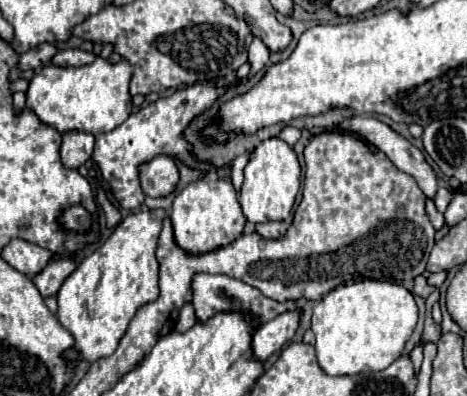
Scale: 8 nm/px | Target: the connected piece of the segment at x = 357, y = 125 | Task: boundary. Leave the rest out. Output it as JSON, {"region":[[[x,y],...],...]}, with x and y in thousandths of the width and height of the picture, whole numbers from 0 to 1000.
{"region":[[[752,295],[739,301],[726,326],[734,331],[752,331],[760,341],[769,341],[777,356],[794,361],[799,371],[816,376],[859,432],[876,437],[889,447],[897,477],[914,492],[914,497],[931,497],[936,482],[936,442],[927,432],[927,422],[910,407],[910,391],[884,371],[872,351],[863,351],[859,341],[850,341],[833,316],[799,301],[799,295]]]}

